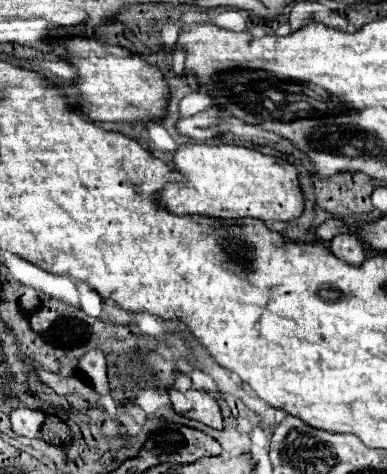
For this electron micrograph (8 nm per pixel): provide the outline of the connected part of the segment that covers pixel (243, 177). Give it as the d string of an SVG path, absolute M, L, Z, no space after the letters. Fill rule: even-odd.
M186 144L174 156L176 170L180 170L188 182L172 184L168 182L160 194L160 202L178 216L182 214L200 214L210 218L258 218L258 220L280 220L290 222L302 216L304 212L304 196L298 180L298 170L290 162L260 154L258 150L250 150L234 144Z

